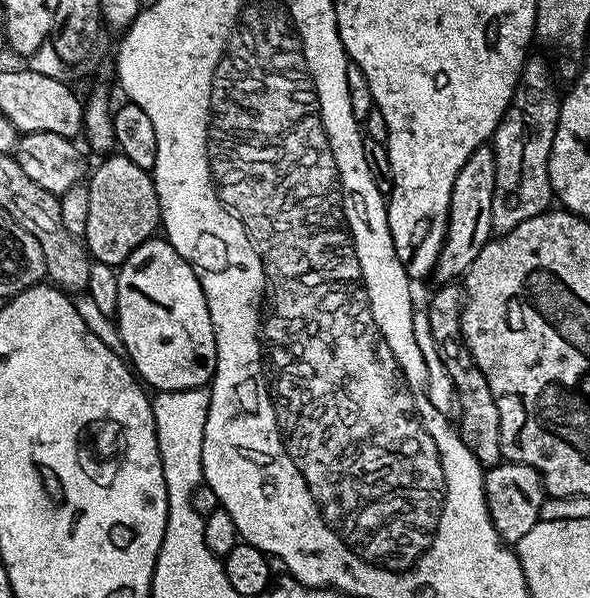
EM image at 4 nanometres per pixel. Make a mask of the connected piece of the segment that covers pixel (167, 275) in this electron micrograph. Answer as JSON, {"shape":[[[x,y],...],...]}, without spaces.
{"shape":[[[155,235],[133,249],[129,259],[118,266],[117,272],[115,317],[134,372],[152,390],[165,393],[210,386],[217,367],[217,339],[213,319],[209,319],[209,303],[194,267],[177,255],[175,248],[162,236]]]}

